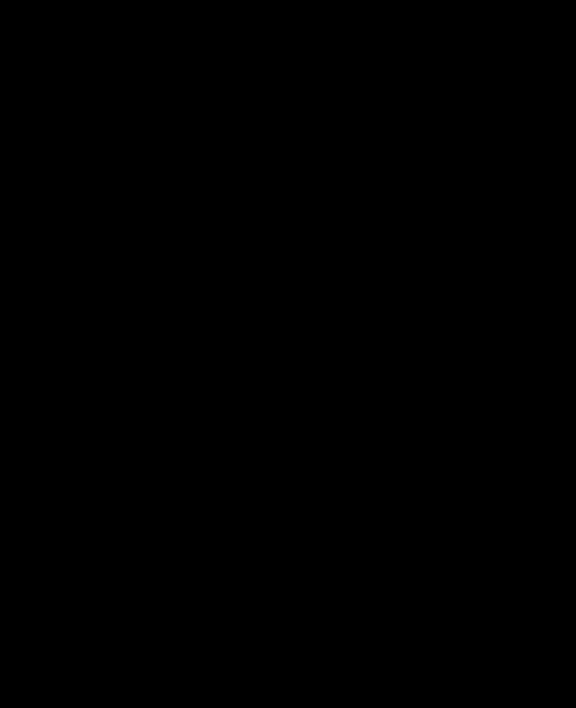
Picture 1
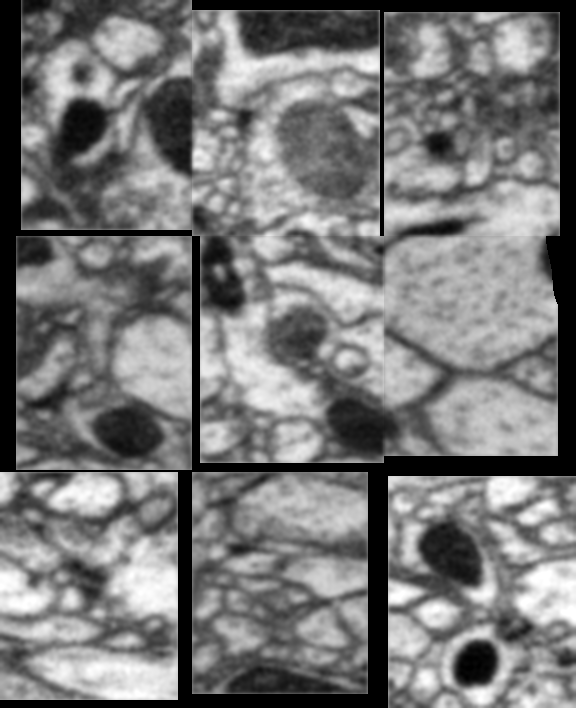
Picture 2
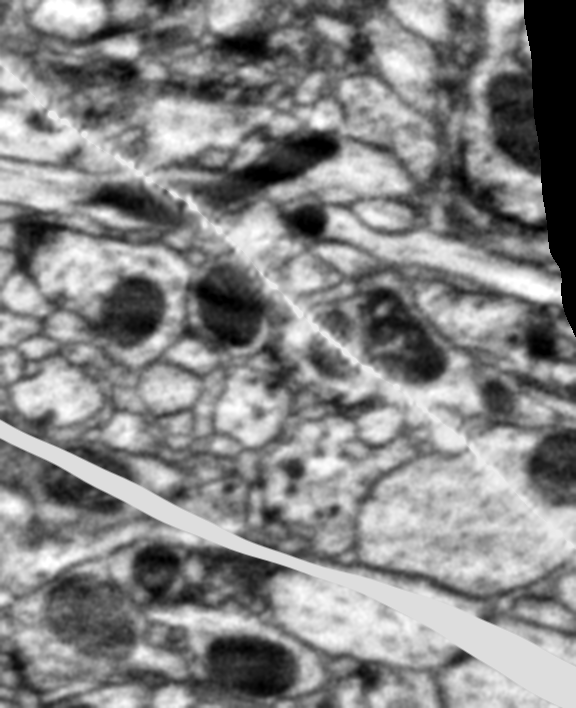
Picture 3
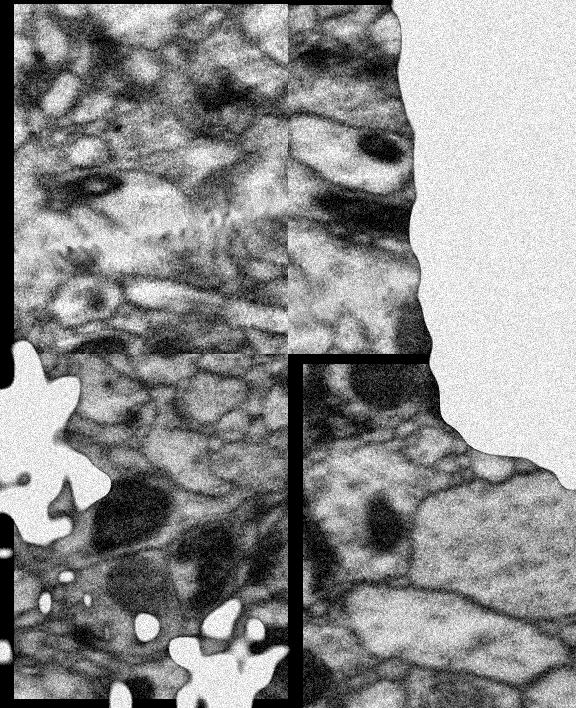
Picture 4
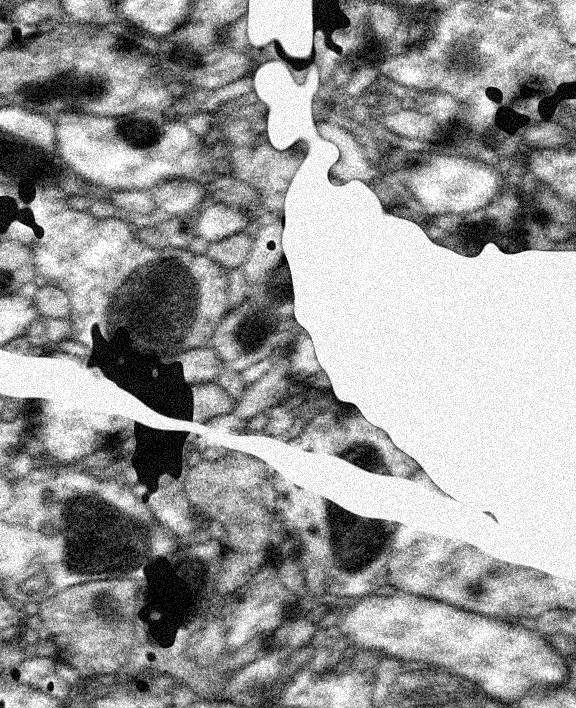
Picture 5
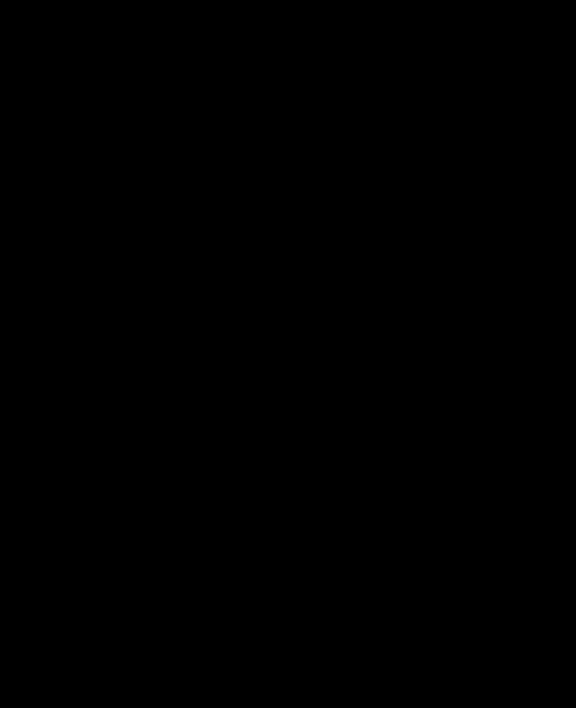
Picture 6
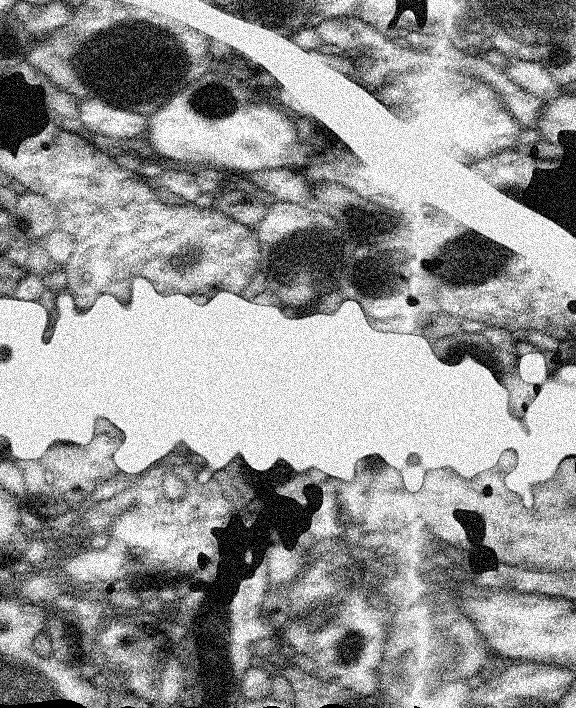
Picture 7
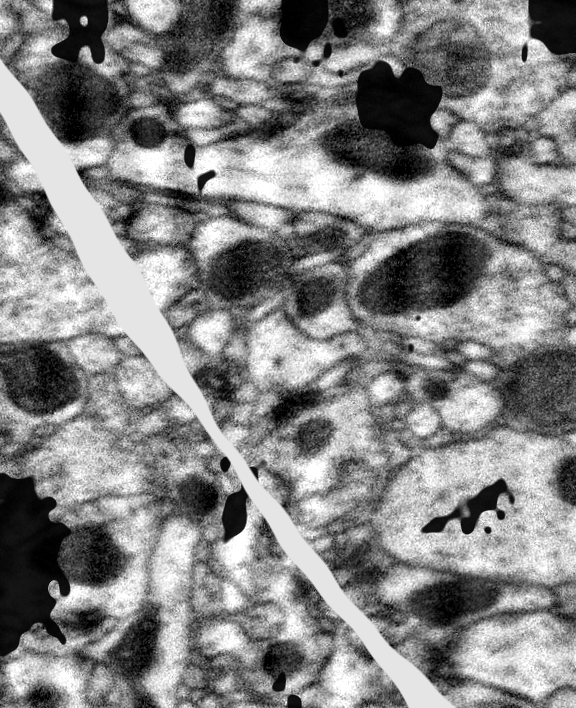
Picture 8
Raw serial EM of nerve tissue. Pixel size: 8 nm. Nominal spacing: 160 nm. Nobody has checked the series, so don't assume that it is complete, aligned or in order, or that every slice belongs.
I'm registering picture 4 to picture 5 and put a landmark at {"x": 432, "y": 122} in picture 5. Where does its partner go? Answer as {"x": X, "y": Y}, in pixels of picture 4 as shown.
{"x": 143, "y": 148}

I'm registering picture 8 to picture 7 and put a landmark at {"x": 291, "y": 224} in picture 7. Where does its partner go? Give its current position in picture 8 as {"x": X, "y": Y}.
{"x": 237, "y": 234}

